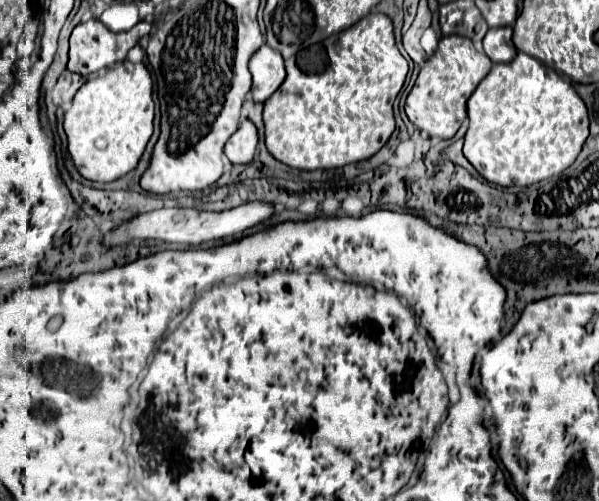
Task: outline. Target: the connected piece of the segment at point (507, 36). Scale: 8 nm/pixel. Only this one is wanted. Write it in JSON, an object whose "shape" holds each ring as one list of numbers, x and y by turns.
{"shape":[[490,28,482,40,484,52,492,62,510,62,516,56,512,44,512,28]]}

